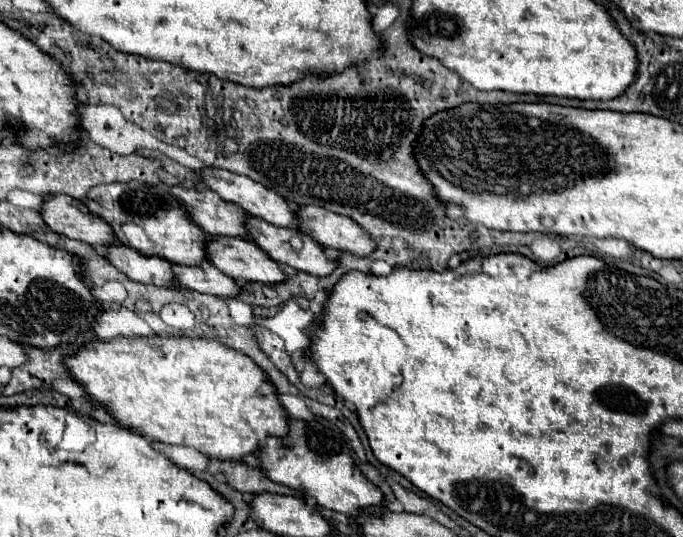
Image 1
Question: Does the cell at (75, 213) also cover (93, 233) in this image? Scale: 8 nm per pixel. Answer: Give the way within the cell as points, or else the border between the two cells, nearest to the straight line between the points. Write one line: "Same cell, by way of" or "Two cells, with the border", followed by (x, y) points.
Same cell, by way of (85, 222)

